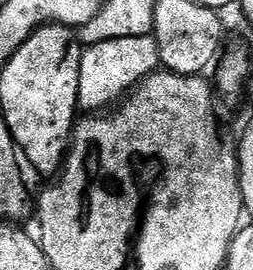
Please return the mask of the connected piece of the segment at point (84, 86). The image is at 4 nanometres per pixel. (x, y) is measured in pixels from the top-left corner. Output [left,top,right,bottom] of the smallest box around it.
[78,36,160,111]

